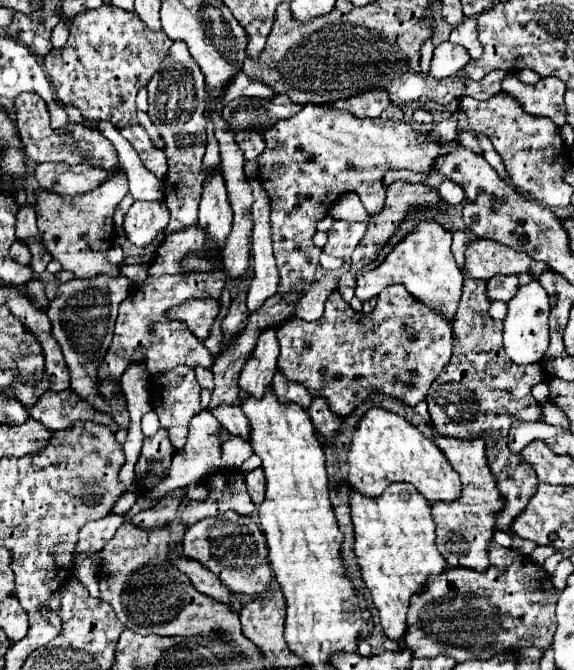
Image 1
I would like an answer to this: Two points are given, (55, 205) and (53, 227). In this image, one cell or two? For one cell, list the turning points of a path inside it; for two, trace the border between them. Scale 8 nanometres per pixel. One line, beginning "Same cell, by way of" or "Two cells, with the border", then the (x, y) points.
Same cell, by way of (52, 216)

